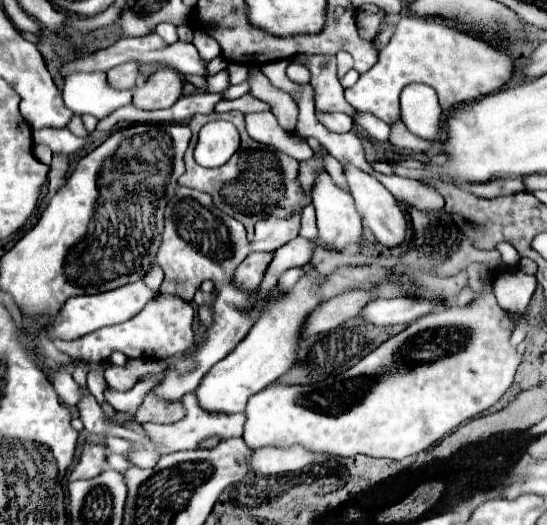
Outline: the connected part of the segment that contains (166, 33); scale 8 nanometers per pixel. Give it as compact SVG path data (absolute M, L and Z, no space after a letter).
M159 24L155 30L165 42L175 42L177 40L177 28L173 24Z

